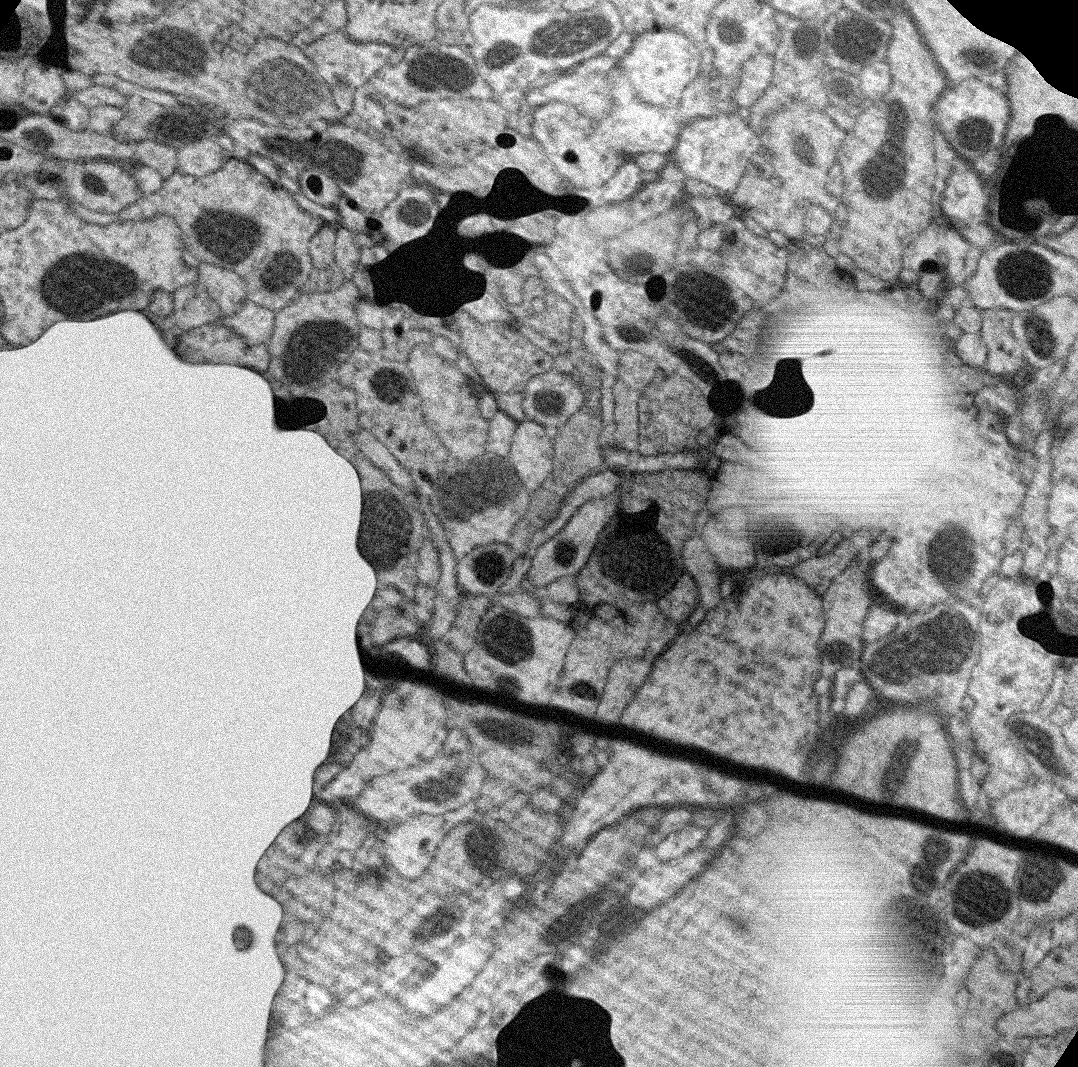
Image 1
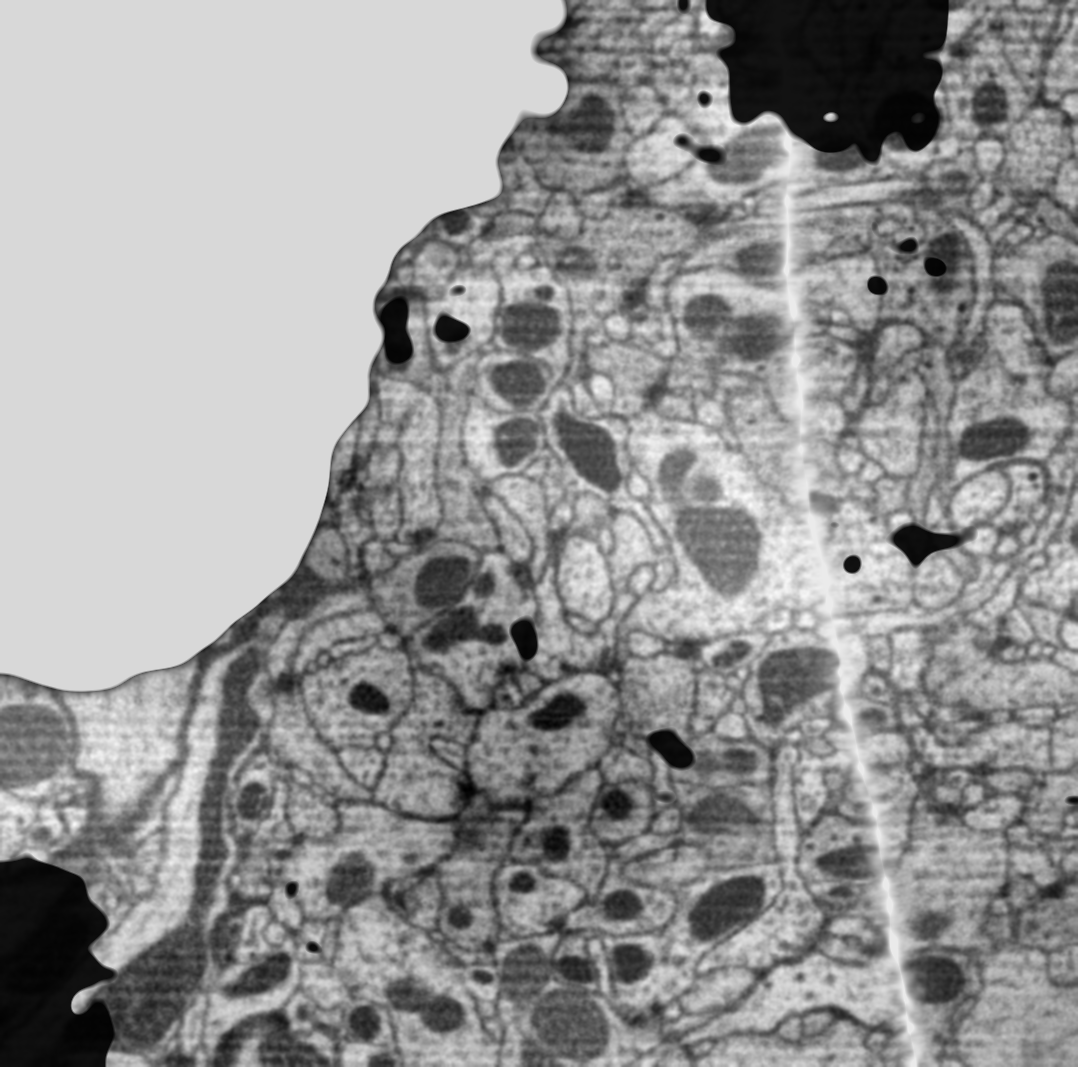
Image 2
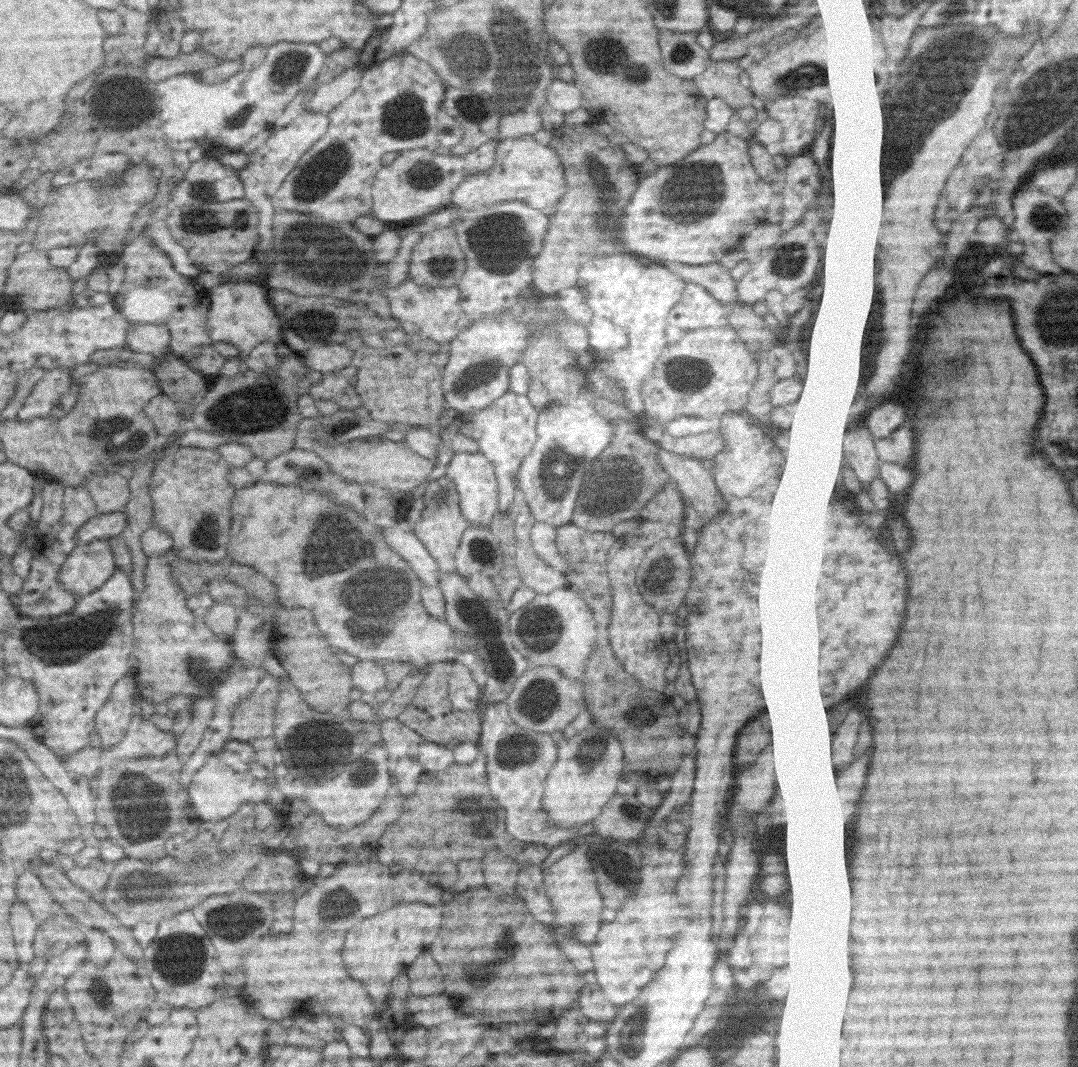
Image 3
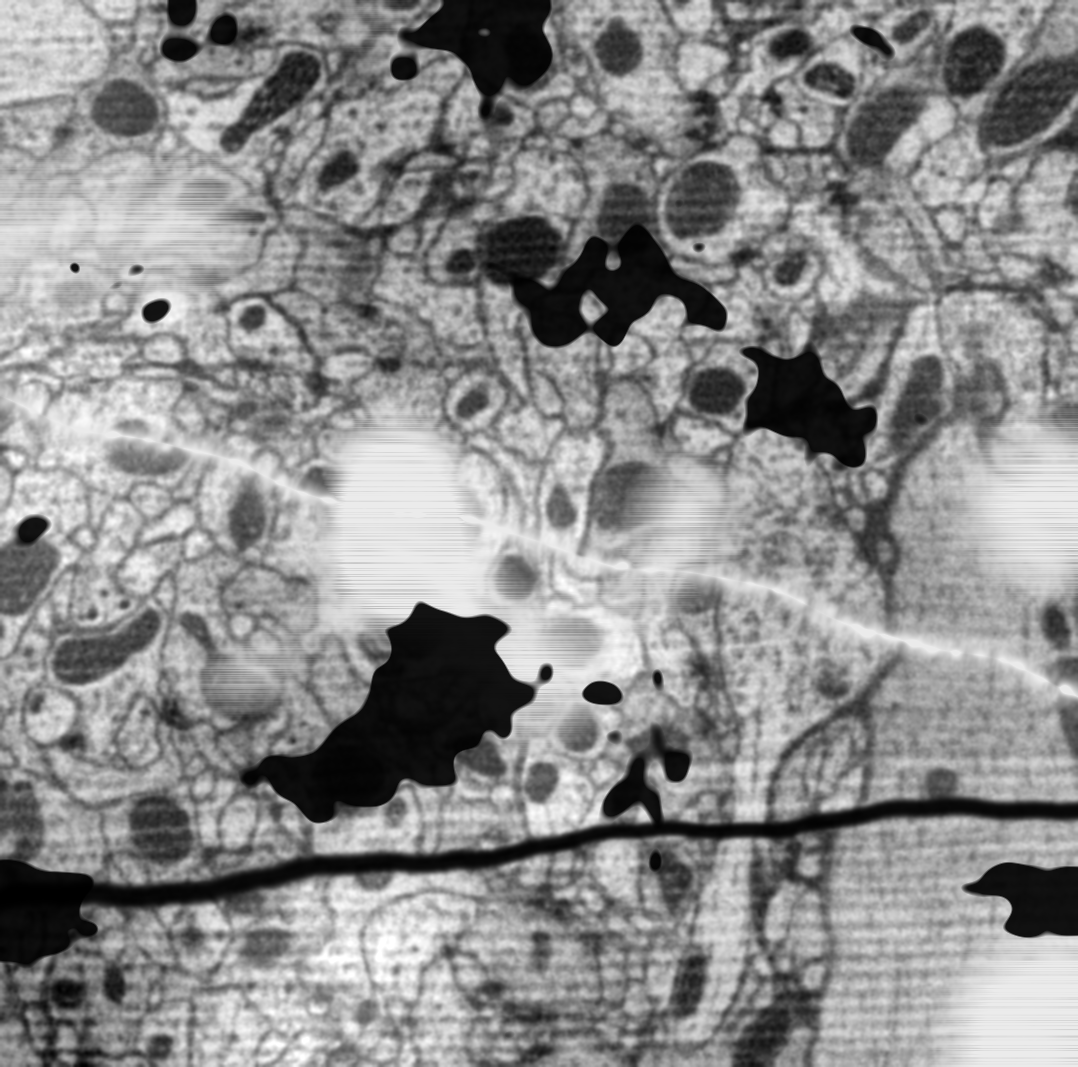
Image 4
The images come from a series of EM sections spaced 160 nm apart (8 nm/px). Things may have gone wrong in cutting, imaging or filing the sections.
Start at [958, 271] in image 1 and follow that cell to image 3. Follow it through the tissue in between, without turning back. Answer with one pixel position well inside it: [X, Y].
[682, 56]

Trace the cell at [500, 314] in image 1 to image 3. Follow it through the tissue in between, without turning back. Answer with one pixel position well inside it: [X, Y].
[328, 358]

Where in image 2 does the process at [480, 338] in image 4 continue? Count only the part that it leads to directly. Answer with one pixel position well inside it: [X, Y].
[617, 763]

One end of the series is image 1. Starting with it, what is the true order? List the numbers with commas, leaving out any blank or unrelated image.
1, 4, 3, 2

